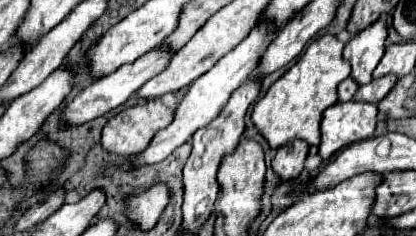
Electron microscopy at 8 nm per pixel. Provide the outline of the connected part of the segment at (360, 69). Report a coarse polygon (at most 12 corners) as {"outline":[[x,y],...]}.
{"outline":[[377,19],[345,45],[351,77],[367,85],[385,53],[387,25]]}

